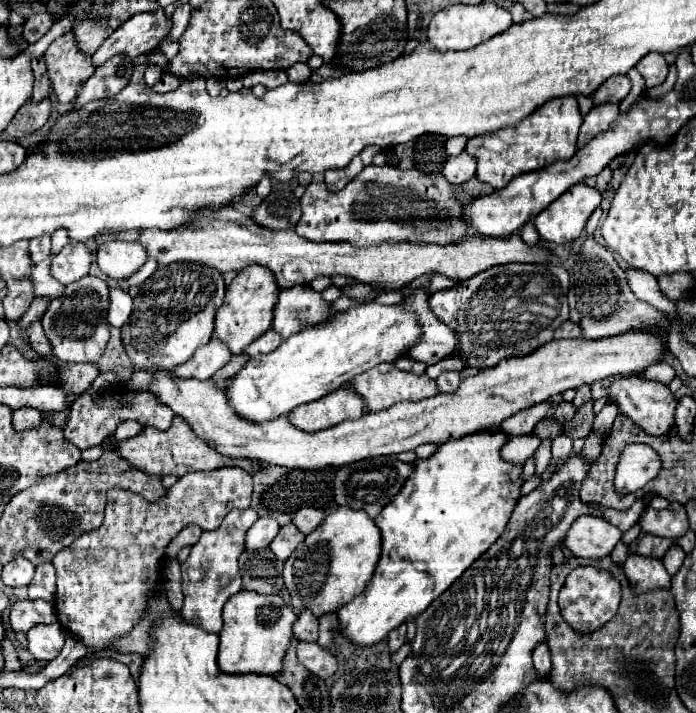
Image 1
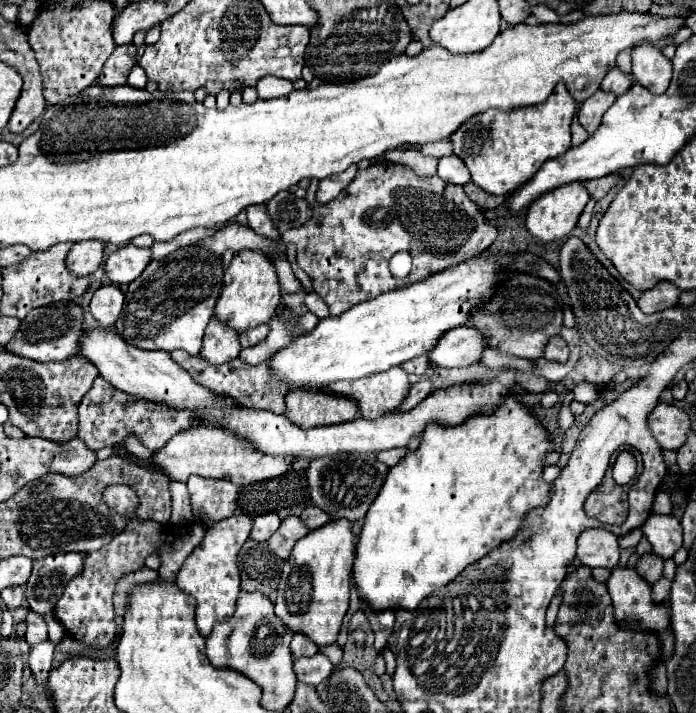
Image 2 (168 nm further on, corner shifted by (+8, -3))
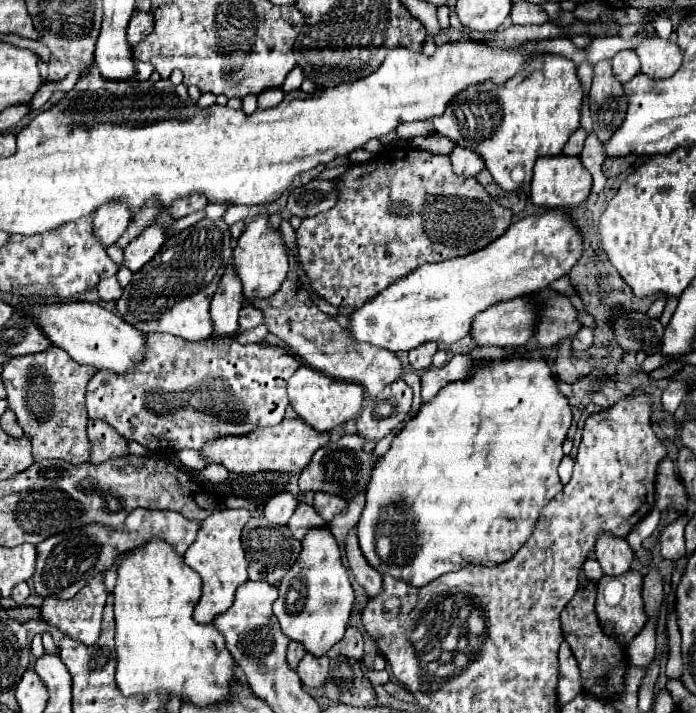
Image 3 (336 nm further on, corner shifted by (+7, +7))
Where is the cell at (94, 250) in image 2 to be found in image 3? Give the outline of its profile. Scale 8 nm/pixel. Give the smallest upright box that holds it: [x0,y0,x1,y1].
[93,202,129,248]

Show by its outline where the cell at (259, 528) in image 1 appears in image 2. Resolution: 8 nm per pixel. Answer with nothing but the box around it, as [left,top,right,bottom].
[250,512,280,542]

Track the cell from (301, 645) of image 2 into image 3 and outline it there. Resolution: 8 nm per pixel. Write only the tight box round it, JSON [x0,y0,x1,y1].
[287,642,305,668]

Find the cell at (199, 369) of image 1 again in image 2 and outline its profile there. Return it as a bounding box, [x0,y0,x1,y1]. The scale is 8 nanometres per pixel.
[200,316,240,364]

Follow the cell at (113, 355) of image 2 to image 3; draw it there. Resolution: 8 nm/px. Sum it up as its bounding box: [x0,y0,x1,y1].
[21,302,145,374]

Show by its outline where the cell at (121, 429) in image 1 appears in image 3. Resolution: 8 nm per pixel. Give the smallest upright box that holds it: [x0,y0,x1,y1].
[176,449,208,471]

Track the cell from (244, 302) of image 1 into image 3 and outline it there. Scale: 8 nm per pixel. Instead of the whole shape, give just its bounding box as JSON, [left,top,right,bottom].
[233,214,287,302]

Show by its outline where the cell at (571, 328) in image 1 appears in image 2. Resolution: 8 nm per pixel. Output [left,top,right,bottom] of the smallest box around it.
[544,336,568,362]

